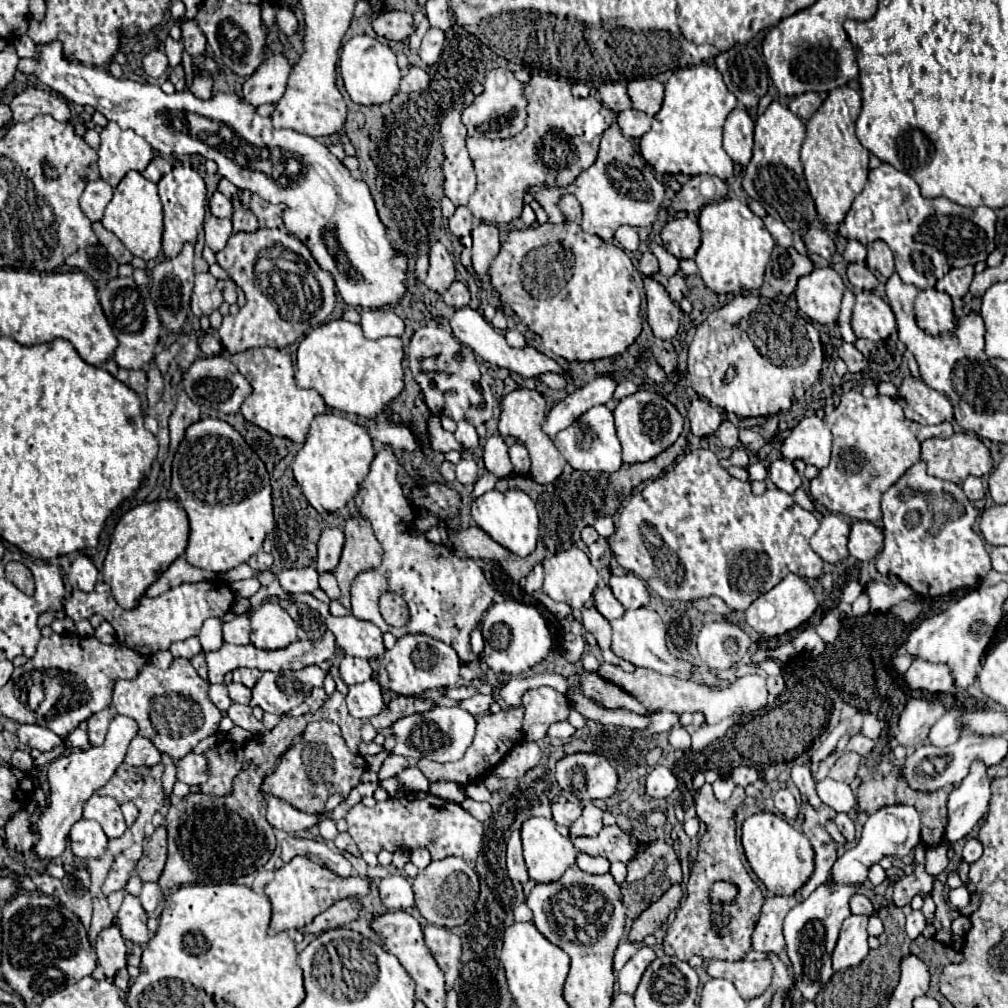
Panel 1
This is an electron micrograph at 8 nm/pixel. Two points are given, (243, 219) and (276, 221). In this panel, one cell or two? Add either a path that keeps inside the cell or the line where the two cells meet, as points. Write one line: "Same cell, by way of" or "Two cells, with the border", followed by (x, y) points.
Two cells, with the border (232, 200), (238, 201), (243, 207), (250, 210), (258, 219), (259, 227)

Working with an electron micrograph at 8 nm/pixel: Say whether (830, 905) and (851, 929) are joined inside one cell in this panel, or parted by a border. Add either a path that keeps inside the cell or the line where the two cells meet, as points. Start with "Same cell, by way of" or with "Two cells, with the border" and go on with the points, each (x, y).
Two cells, with the border (835, 973), (832, 970), (831, 957), (834, 948), (836, 947), (836, 942), (838, 941), (839, 933), (842, 924), (844, 923), (844, 920), (853, 915)

